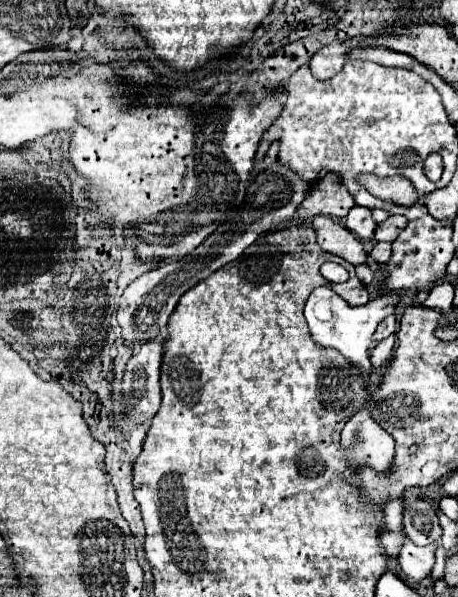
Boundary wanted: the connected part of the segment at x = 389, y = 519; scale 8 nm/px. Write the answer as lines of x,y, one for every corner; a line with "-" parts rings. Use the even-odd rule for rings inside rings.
393,499
385,503
385,529
387,531
403,531
401,529
401,513
403,513
403,499

